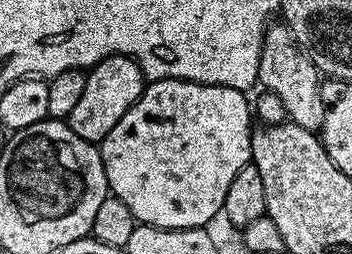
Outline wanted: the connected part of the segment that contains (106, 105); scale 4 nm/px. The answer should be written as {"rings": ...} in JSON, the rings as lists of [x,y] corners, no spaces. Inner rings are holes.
{"rings":[[[109,55],[88,73],[85,91],[81,94],[81,100],[73,106],[73,113],[68,116],[67,123],[79,138],[94,144],[102,143],[113,126],[139,100],[146,85],[146,79],[134,57]]]}

